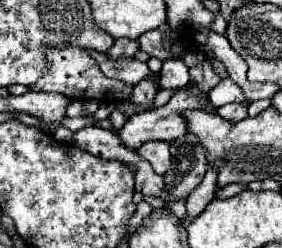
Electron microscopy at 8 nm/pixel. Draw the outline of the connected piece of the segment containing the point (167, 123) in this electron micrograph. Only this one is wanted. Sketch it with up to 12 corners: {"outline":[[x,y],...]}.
{"outline":[[196,84],[166,106],[134,114],[118,132],[138,150],[150,140],[184,136],[182,112],[200,110]]}

